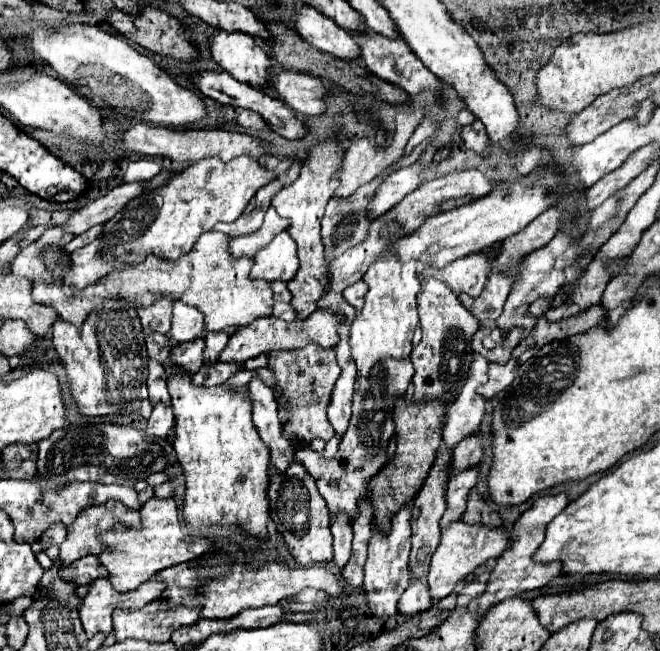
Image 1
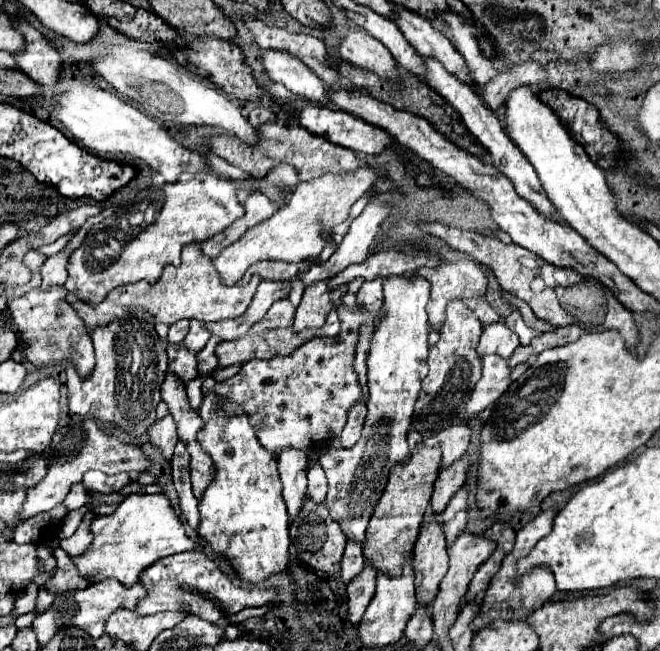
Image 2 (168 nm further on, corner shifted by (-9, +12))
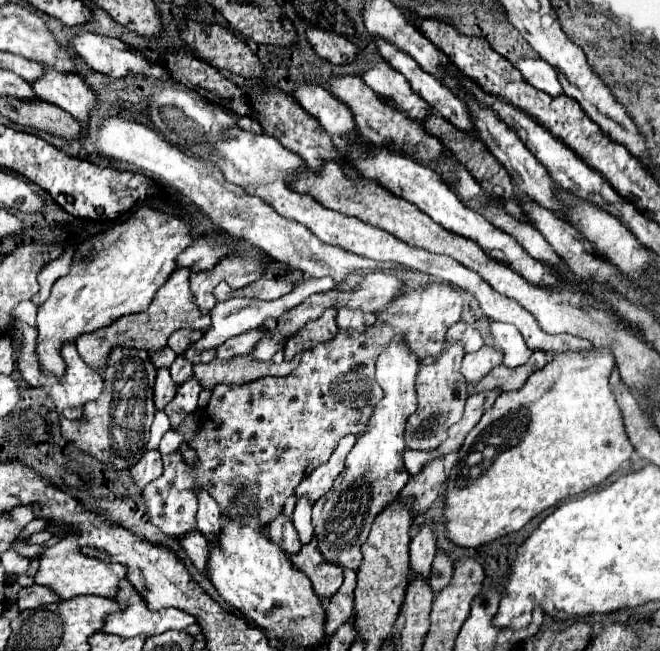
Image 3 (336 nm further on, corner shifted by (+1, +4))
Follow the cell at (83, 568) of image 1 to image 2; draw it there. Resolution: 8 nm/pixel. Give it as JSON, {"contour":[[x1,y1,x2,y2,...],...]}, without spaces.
{"contour":[[62,548,54,550,56,562,58,562,58,570,52,576,50,582,46,582,46,590,50,592,64,592,64,590,78,590,78,588,86,588,92,580,88,576,80,576,76,564,72,562,72,556,68,552,64,552]]}

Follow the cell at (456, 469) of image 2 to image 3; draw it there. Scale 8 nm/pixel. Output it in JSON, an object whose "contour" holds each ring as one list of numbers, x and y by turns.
{"contour":[[426,524,420,528,420,532,414,536,414,540,410,544,410,572,412,572,412,576,428,580,434,556,436,556,434,530,430,524]]}

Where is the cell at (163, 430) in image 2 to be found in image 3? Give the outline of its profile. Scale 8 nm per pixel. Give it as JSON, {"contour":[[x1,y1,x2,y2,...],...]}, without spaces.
{"contour":[[150,450,142,456,142,460,130,468,130,476,134,480,136,486,144,488,148,482,156,480,162,476,162,460,160,460,160,452,158,450]]}

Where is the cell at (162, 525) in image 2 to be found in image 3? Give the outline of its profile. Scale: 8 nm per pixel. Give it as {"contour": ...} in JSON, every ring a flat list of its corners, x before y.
{"contour":[[72,534,62,538,56,546,45,549,43,545,24,544,22,546,17,541,14,542,18,546,12,548,12,544,10,544,9,549,15,549,20,555,30,559,38,557,39,569,38,574,34,576,34,582,40,586,48,586,62,600,70,600,80,594,96,594,96,596,104,596,104,598,114,598,118,580,124,578,124,574,126,574,126,568,122,564,110,564,110,562,102,562,102,560,84,556,78,546,78,536,72,536]]}

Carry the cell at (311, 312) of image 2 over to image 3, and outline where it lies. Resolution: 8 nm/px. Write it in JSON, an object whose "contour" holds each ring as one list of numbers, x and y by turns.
{"contour":[[336,308,324,310,324,314,318,320,308,322,298,334,294,334,286,348,284,348,284,360,292,360,296,354,302,354,306,350,312,350,320,342,332,340,336,336,338,326,336,326]]}

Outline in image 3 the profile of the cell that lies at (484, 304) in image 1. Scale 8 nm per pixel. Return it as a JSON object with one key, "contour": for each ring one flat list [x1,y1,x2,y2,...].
{"contour":[[466,324,466,330,464,330,460,342,464,346,464,352,474,352,474,350,482,348,484,338,482,338,482,334,478,332,478,328,474,324]]}

